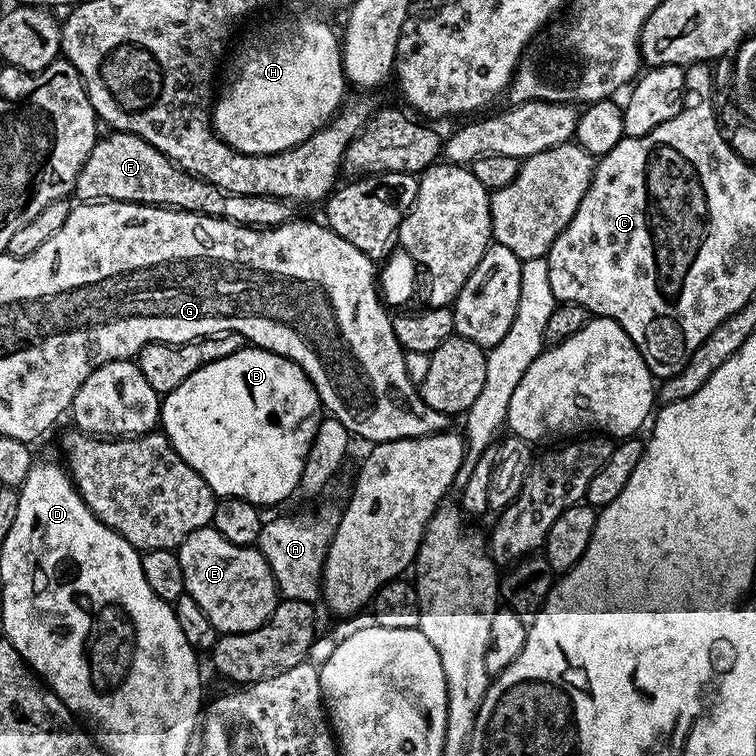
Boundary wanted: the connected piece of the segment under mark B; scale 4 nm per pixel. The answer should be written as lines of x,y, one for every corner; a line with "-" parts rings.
240,346
228,356
203,364
182,386
167,393
160,405
159,427
173,450
209,484
217,497
233,496
265,506
297,491
302,466
321,419
320,396
297,364
264,348

